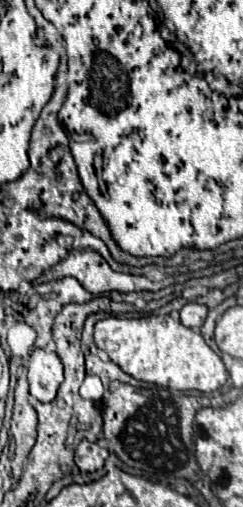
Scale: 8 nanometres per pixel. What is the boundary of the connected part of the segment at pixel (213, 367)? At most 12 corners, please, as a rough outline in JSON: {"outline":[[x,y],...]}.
{"outline":[[173,316],[105,318],[95,344],[135,380],[215,392],[223,360]]}

